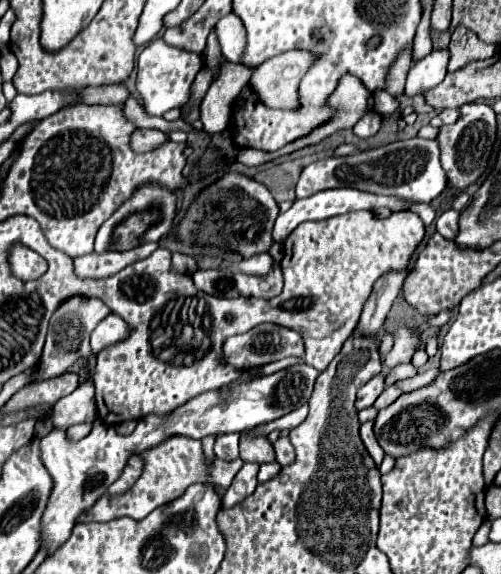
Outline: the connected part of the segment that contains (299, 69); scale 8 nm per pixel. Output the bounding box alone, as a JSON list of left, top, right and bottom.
[251,50,315,108]

